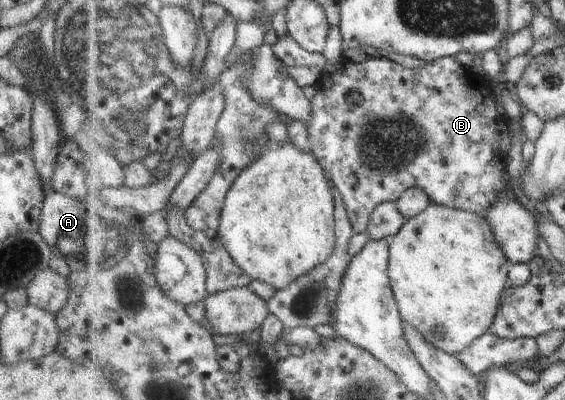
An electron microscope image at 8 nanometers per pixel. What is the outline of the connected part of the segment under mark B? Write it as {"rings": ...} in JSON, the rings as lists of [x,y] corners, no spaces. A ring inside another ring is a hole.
{"rings":[[[285,34],[278,38],[273,49],[276,56],[287,66],[307,66],[316,68],[322,73],[322,83],[315,87],[316,92],[311,99],[314,115],[307,127],[314,155],[324,169],[332,173],[332,180],[342,193],[356,233],[367,233],[371,214],[379,204],[396,202],[406,190],[411,188],[422,189],[430,197],[432,203],[480,215],[487,211],[487,208],[490,208],[490,205],[494,203],[494,199],[501,194],[511,194],[515,198],[506,181],[507,153],[509,153],[509,147],[511,147],[511,135],[509,135],[507,126],[508,119],[507,115],[504,115],[498,108],[499,103],[496,101],[495,93],[488,84],[490,79],[485,75],[482,76],[463,67],[451,56],[428,62],[423,69],[407,69],[399,63],[389,61],[386,55],[381,59],[371,58],[361,64],[354,63],[344,56],[340,56],[335,64],[329,63],[329,61],[326,63],[322,54],[310,52],[301,47],[291,34]]]}

